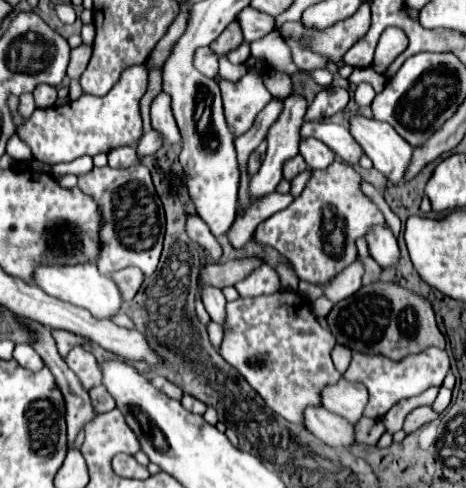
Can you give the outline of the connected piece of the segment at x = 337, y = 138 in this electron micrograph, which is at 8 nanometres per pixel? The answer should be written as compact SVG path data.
M304 123L300 129L300 137L308 139L308 137L316 137L320 141L324 141L342 161L350 163L350 165L358 165L358 159L362 155L360 145L356 143L356 139L352 139L348 127L344 125L336 125L336 123Z

